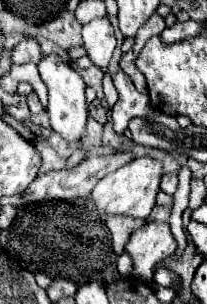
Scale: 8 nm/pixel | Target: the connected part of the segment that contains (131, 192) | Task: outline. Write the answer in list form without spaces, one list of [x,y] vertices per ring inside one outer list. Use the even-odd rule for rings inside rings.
[[[149,156],[143,158],[135,158],[131,162],[127,162],[125,166],[121,166],[119,170],[107,174],[105,178],[101,178],[93,192],[91,198],[95,202],[95,206],[99,210],[103,210],[105,214],[113,214],[113,216],[133,216],[133,218],[147,218],[151,214],[151,208],[155,206],[155,194],[159,190],[159,182],[161,182],[163,170],[161,170],[161,162]]]

